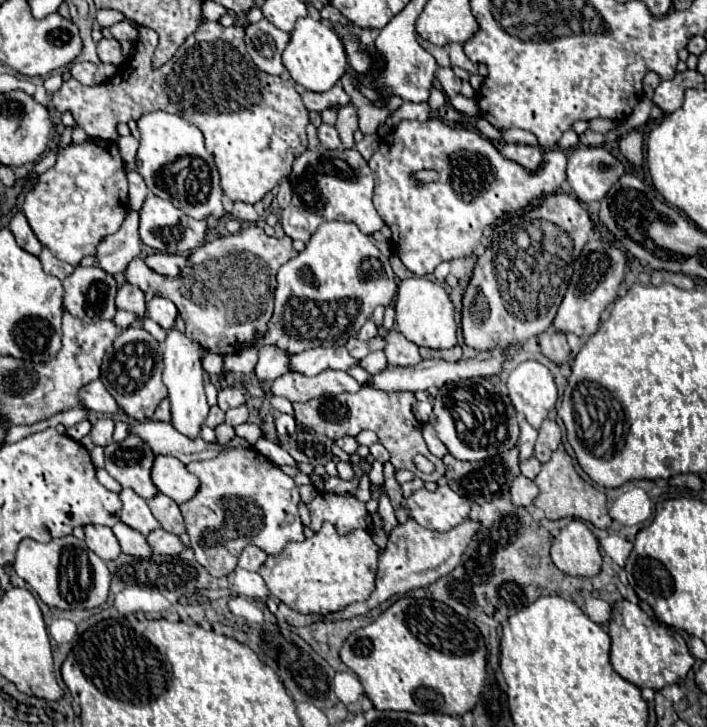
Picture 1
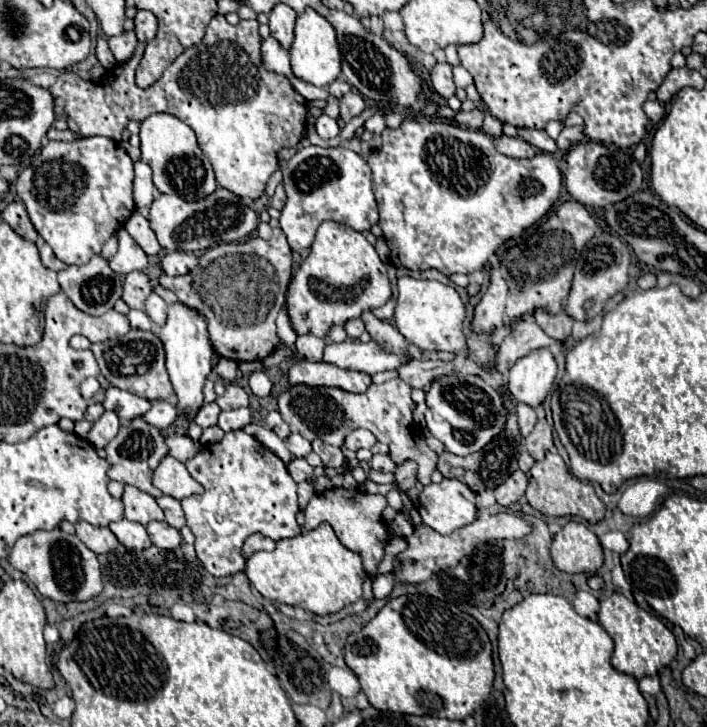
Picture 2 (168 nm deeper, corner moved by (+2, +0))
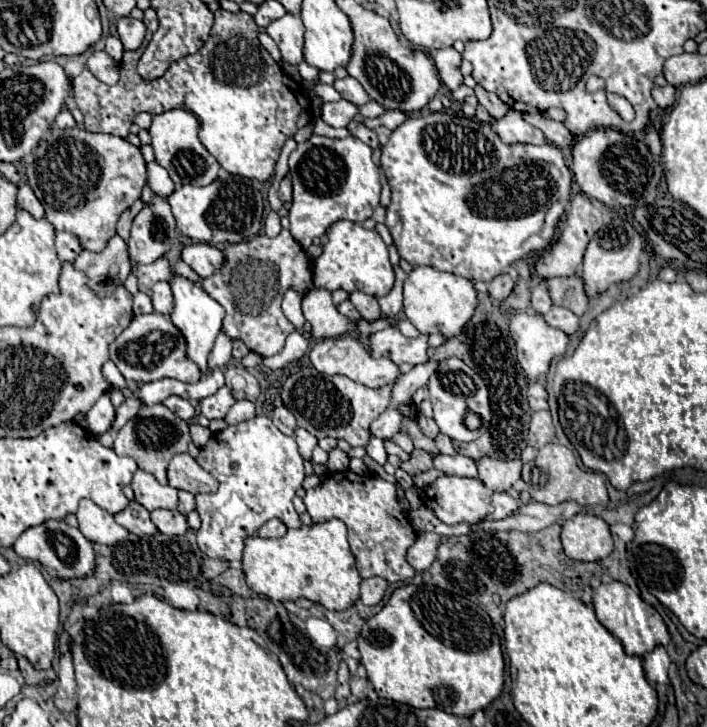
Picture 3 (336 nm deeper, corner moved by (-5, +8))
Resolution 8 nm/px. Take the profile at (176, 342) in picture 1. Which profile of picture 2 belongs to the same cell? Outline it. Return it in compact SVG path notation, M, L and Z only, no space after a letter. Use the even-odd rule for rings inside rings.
M175 302L169 306L167 322L159 332L159 338L161 338L165 352L167 352L167 372L171 376L175 394L179 398L179 410L185 416L191 416L203 404L203 384L207 380L207 374L213 368L211 366L213 344L209 340L207 320L195 308L189 308L183 302Z

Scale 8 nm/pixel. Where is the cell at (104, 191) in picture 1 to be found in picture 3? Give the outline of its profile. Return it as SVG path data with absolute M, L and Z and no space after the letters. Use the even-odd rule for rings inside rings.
M54 126L38 144L34 156L34 164L28 164L26 168L26 178L46 210L46 220L54 226L54 230L74 234L84 250L102 252L108 240L116 234L116 222L120 214L128 210L142 194L146 182L146 162L140 148L112 134L88 132L80 128L60 130Z

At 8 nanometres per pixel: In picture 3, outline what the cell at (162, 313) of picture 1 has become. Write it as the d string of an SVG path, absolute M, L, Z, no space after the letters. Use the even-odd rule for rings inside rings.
M156 282L154 288L152 288L150 298L152 298L152 304L154 304L156 312L166 314L166 316L172 312L174 298L172 298L172 290L170 290L168 282Z

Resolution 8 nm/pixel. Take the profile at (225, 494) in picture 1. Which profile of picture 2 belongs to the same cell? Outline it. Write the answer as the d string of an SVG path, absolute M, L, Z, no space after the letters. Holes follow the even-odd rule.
M235 430L227 432L223 440L215 444L203 446L191 460L185 462L189 474L205 488L203 496L191 496L183 498L183 512L187 518L187 526L195 534L195 550L197 558L205 566L205 570L213 576L233 576L235 572L241 572L245 568L245 556L243 556L243 542L247 536L261 532L273 540L293 538L301 534L301 528L295 520L297 516L297 484L287 472L287 466L279 456L275 456L269 448L265 448L255 436Z

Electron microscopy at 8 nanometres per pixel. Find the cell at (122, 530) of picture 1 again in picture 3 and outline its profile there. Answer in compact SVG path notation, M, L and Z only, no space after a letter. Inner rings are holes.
M134 500L128 504L128 508L124 512L116 514L114 518L120 526L124 526L128 532L132 532L136 536L154 536L154 534L158 534L158 528L150 520L150 512L146 508L142 508L140 504L136 504Z

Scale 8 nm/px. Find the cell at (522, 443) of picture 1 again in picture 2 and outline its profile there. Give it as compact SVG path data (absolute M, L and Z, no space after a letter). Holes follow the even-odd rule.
M517 404L517 416L519 416L519 428L521 428L521 436L529 436L535 422L537 422L537 414L535 408L529 408L527 404Z

